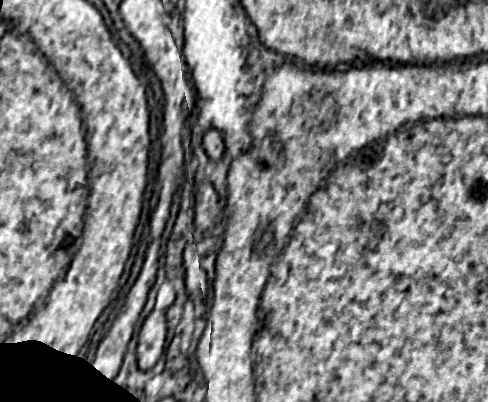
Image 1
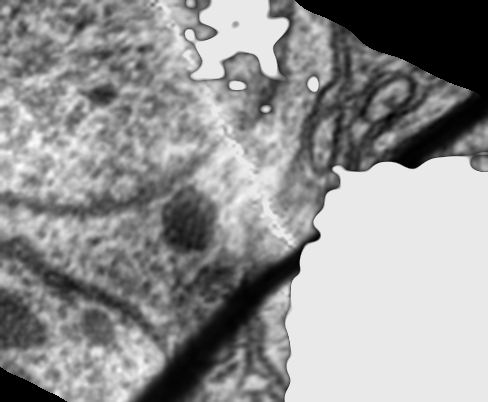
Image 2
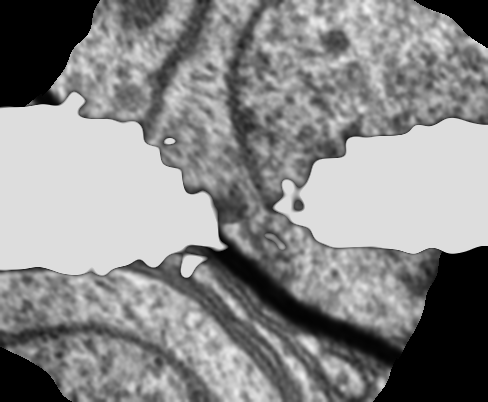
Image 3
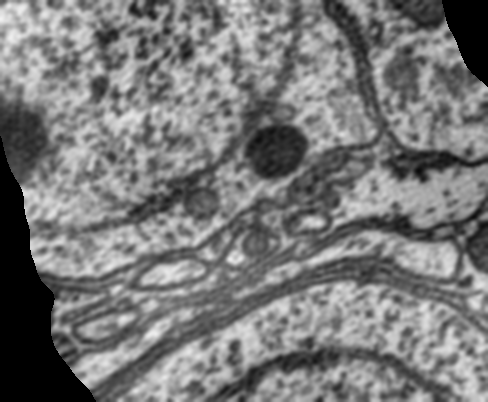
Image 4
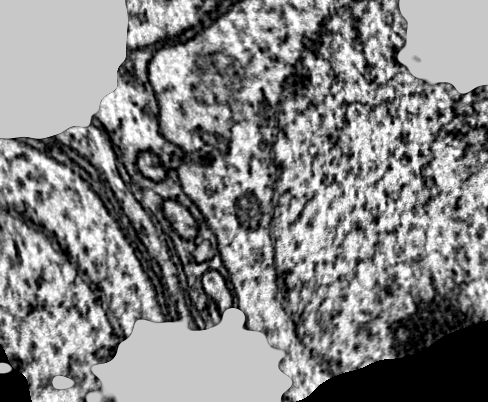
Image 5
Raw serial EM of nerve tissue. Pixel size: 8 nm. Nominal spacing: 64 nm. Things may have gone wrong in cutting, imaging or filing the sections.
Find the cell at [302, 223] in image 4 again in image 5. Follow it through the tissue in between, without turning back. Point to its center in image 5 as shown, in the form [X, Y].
[148, 165]

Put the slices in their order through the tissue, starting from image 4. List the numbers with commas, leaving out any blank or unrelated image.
4, 2, 3, 1, 5

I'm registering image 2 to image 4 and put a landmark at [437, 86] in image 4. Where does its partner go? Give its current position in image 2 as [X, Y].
[106, 365]

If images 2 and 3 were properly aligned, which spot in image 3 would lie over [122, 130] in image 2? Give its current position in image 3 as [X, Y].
[311, 146]

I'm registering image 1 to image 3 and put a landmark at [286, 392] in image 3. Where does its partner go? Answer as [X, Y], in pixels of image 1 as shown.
[116, 303]

